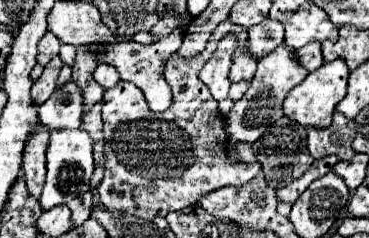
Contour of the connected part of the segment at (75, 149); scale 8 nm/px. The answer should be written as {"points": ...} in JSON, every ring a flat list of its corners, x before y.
{"points":[[52,130,50,142,46,150,46,164,48,164,48,176,44,184,44,192,40,196,42,210,48,210,52,206,64,204,66,196,76,198,90,190,90,178,94,174,94,158,92,158,92,138,84,130]]}

